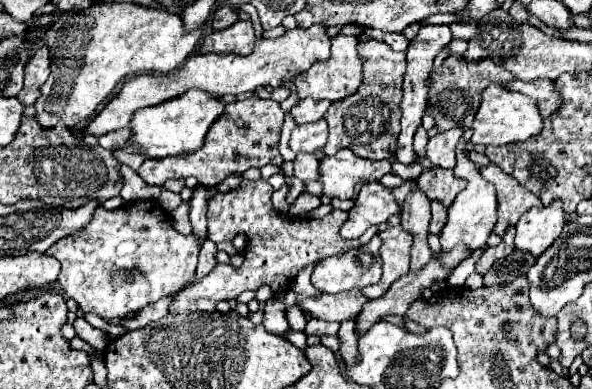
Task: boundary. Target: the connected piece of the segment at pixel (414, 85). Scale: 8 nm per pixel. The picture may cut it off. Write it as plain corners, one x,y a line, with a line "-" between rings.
423,26
419,30
419,34
409,42
409,48
407,48
407,72
405,72
403,100
401,100
401,110
403,110
403,116
401,116
401,134
399,134
399,140
397,140
397,160
403,162
403,164
415,162
417,154
413,150
413,134
415,134
417,126
421,124
423,112
427,108
427,92
429,92
429,88
427,88
427,76
431,72
433,58
451,40
453,38
451,38
451,32
449,32
449,26

